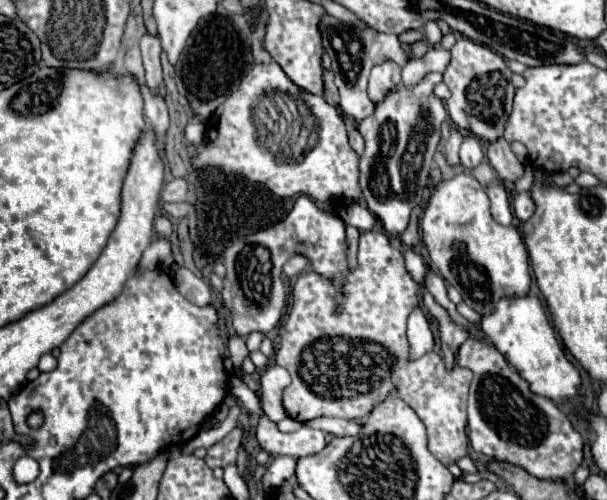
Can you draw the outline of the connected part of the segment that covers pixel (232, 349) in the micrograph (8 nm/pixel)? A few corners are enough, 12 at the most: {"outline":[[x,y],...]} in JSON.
{"outline":[[231,336],[227,354],[235,364],[235,376],[243,378],[243,360],[249,356],[245,340]]}

